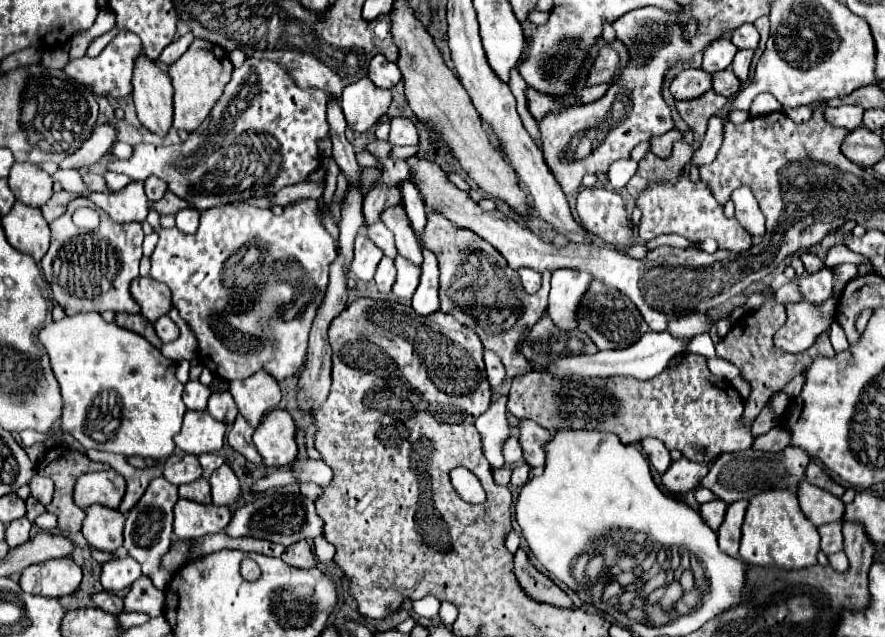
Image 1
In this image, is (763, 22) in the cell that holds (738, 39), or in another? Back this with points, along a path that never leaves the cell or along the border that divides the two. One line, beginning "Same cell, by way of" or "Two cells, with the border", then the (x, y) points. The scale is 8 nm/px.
Two cells, with the border (753, 24), (760, 34), (758, 49)

